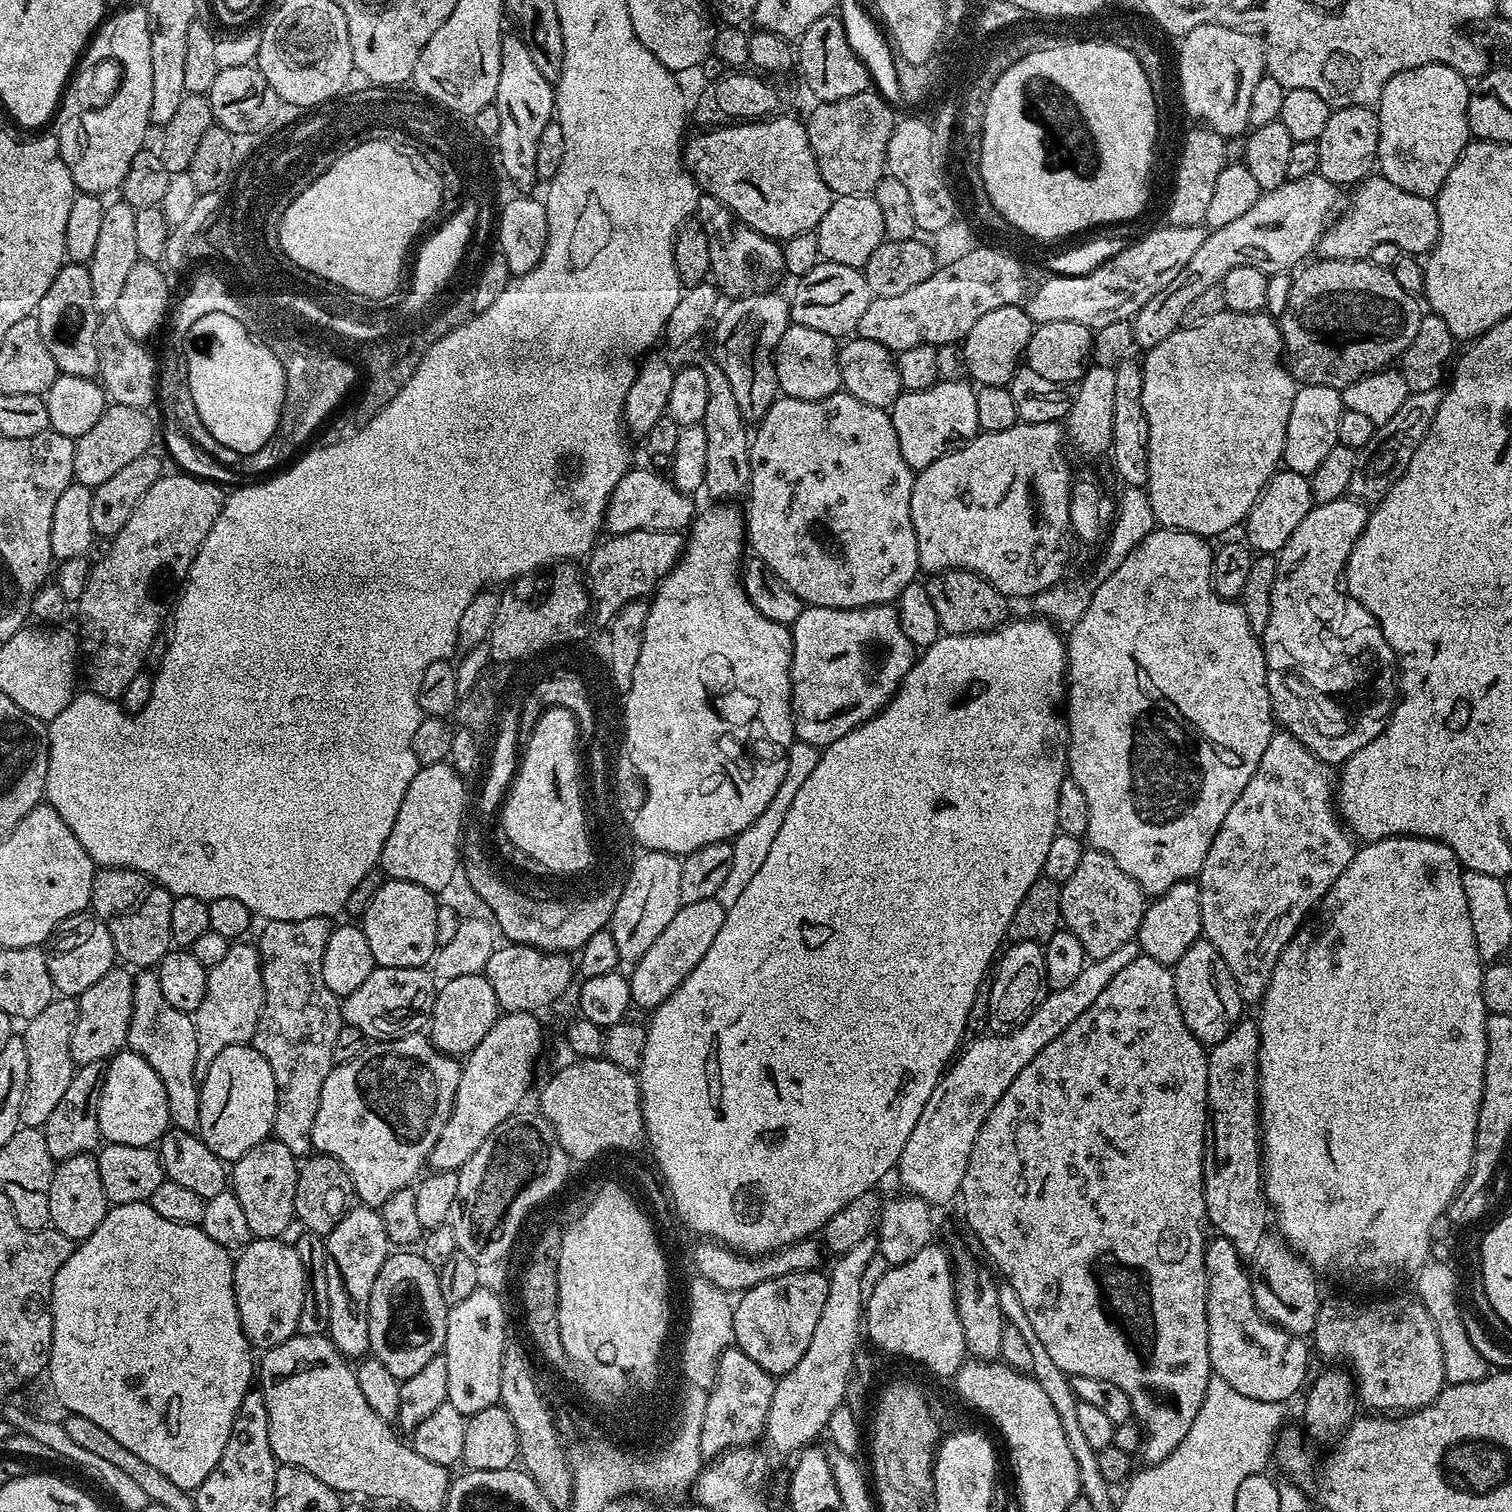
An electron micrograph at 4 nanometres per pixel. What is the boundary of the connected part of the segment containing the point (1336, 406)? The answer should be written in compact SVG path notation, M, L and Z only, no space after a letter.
M1306 384L1297 387L1294 406L1290 406L1290 422L1286 422L1286 438L1284 439L1282 464L1287 471L1311 477L1312 472L1318 470L1319 464L1325 460L1326 454L1330 454L1330 450L1334 450L1334 446L1339 444L1338 422L1342 418L1345 409L1340 394L1341 389L1331 388L1330 386Z

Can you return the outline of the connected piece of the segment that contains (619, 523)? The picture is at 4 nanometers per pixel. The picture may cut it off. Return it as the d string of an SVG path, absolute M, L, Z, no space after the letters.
M629 467L608 499L606 528L612 536L621 536L634 530L651 532L680 532L691 525L698 508L692 505L693 497L679 492L667 475L659 476L648 468Z

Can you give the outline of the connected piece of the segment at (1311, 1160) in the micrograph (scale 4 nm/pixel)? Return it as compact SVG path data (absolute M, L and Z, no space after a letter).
M1385 836L1383 840L1373 840L1357 847L1350 866L1338 874L1334 886L1320 899L1314 911L1307 917L1306 923L1299 932L1295 932L1292 940L1276 959L1274 974L1270 974L1270 982L1264 991L1264 997L1258 1001L1260 1016L1260 1126L1262 1129L1262 1163L1264 1165L1264 1199L1268 1201L1274 1213L1274 1224L1284 1241L1300 1253L1317 1273L1345 1272L1352 1280L1361 1280L1364 1284L1388 1284L1399 1278L1403 1272L1415 1274L1429 1259L1428 1247L1434 1237L1435 1220L1447 1213L1448 1206L1456 1193L1464 1185L1464 1179L1470 1174L1472 1155L1474 1154L1474 1134L1478 1130L1478 1110L1482 1106L1482 1090L1484 1089L1484 1067L1488 1053L1486 1026L1490 1015L1484 1004L1482 982L1484 981L1485 965L1475 948L1474 930L1471 929L1470 914L1467 913L1465 891L1462 890L1462 865L1460 859L1450 850L1450 846L1438 840L1428 840L1425 836Z

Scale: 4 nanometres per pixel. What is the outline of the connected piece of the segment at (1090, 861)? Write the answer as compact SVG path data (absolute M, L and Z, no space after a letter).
M1089 847L1082 854L1074 874L1070 874L1070 878L1060 885L1060 918L1063 927L1074 934L1078 942L1082 942L1082 950L1088 960L1106 958L1113 950L1118 950L1118 946L1126 946L1126 942L1136 940L1136 931L1144 917L1145 907L1146 897L1138 881L1130 878L1130 874L1126 874L1126 870L1122 870L1122 866L1118 866L1110 854L1102 854L1097 848Z

